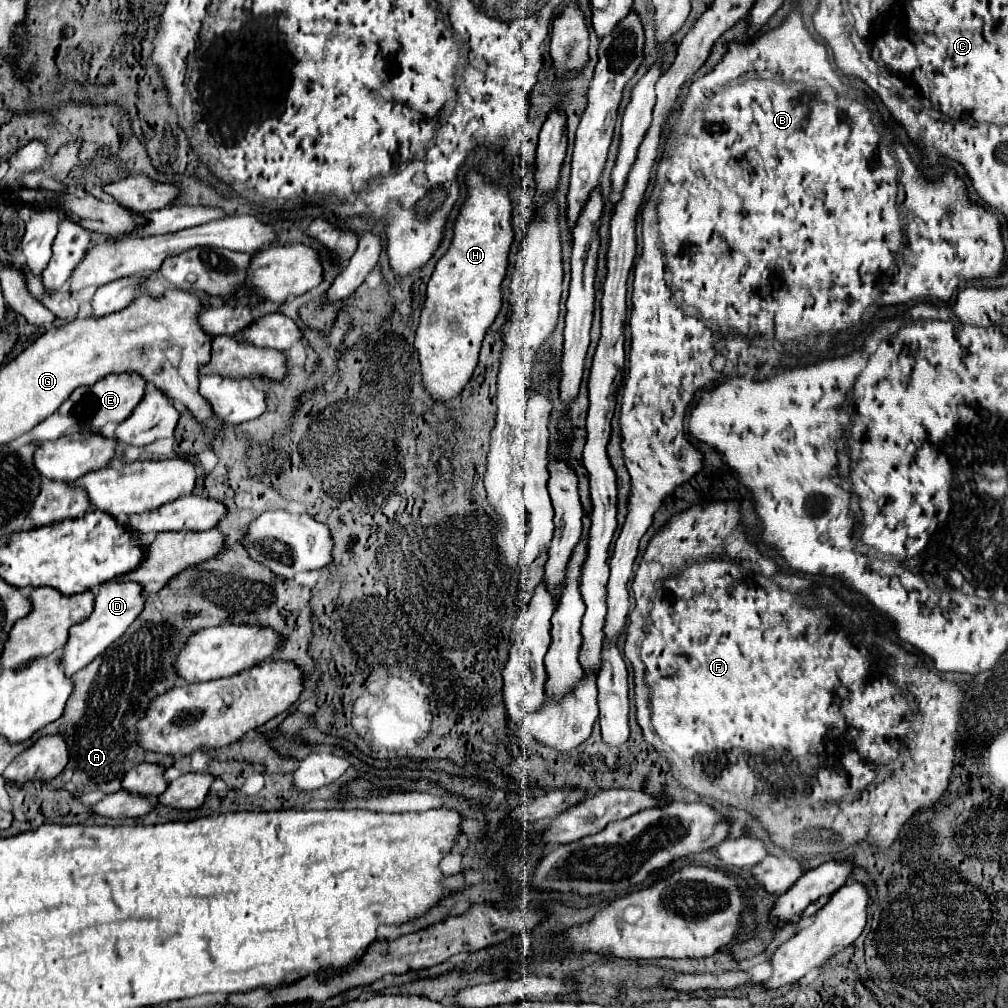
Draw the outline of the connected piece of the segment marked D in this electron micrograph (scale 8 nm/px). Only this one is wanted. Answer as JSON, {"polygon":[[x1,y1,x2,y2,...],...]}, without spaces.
{"polygon":[[111,579,111,581,103,583,99,589,99,595,95,599,93,615,83,623,73,625,69,631,71,635,69,635,69,641,61,655,65,673,69,677,75,675,79,669,83,669,87,663,91,663,91,659,95,659,99,653,103,653,115,639,119,639,127,631,127,627,139,617,143,607,145,607,143,585,133,583,133,581,119,581,119,579]]}

